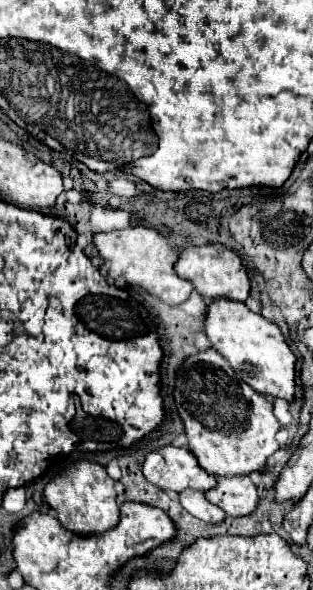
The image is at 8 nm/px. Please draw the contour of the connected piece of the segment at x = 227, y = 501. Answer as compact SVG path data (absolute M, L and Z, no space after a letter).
M242 475L242 479L218 479L218 487L206 491L206 499L230 517L244 517L258 507L258 489L248 475Z

